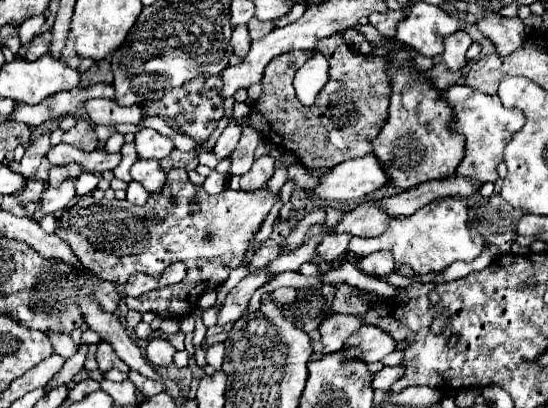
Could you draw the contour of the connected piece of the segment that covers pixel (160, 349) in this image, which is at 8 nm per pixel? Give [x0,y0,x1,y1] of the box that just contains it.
[146,338,176,366]

